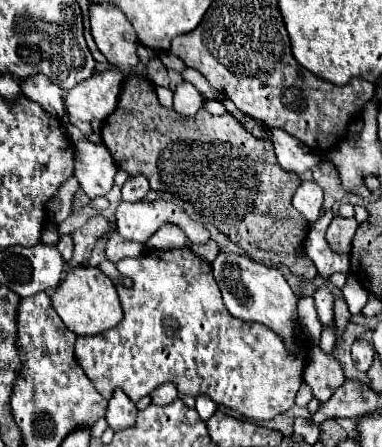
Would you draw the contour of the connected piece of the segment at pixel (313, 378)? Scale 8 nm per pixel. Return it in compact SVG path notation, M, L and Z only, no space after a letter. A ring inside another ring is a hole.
M320 347L308 351L308 363L304 367L304 379L312 389L314 399L320 403L328 401L332 393L346 381L342 363L334 353L324 353Z

